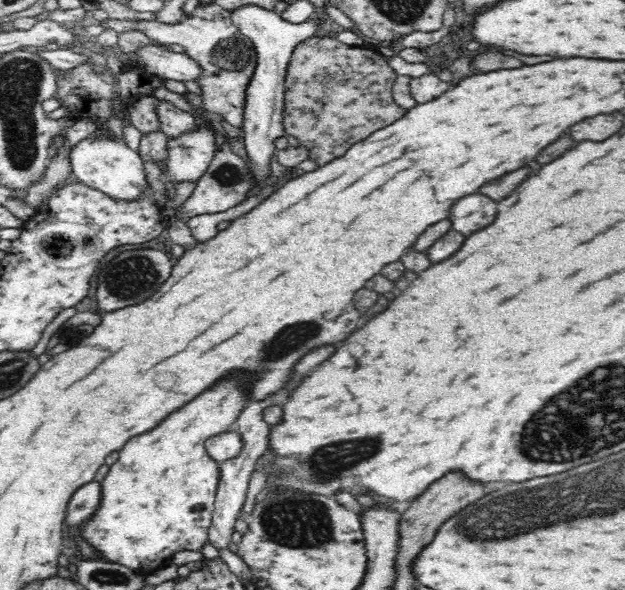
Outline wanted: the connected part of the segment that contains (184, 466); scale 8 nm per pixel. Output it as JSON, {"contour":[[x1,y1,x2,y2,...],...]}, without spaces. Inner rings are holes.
{"contour":[[230,377,230,381,220,381,214,389,198,395,198,399,190,401,180,413,170,415,158,429,150,433,142,433,142,437,134,437,120,451,118,461,110,467,110,473,102,481,102,501,98,509,82,521,78,534,90,548,94,548,96,559,122,565,143,574,154,573,159,568,170,565,172,556,178,551,200,551,208,541,208,532,215,506,215,493,220,477,219,463,206,454,204,441,218,433,233,429,239,411,247,404,246,396,238,383,244,377]]}

